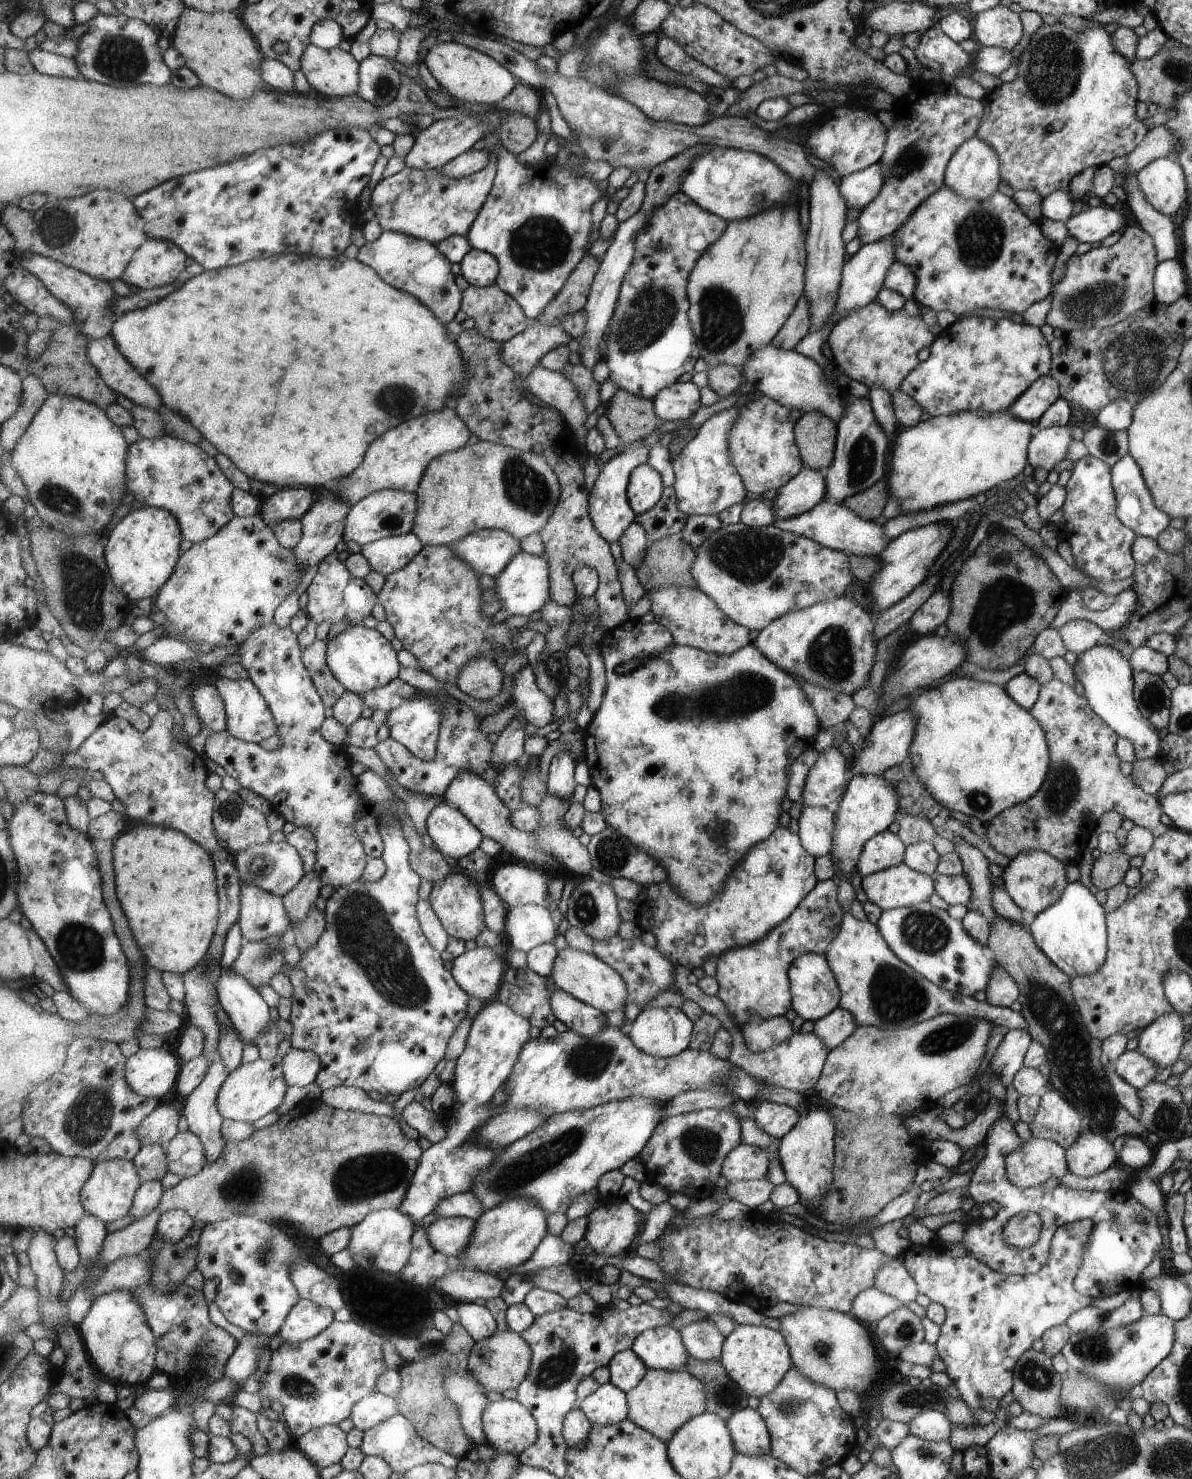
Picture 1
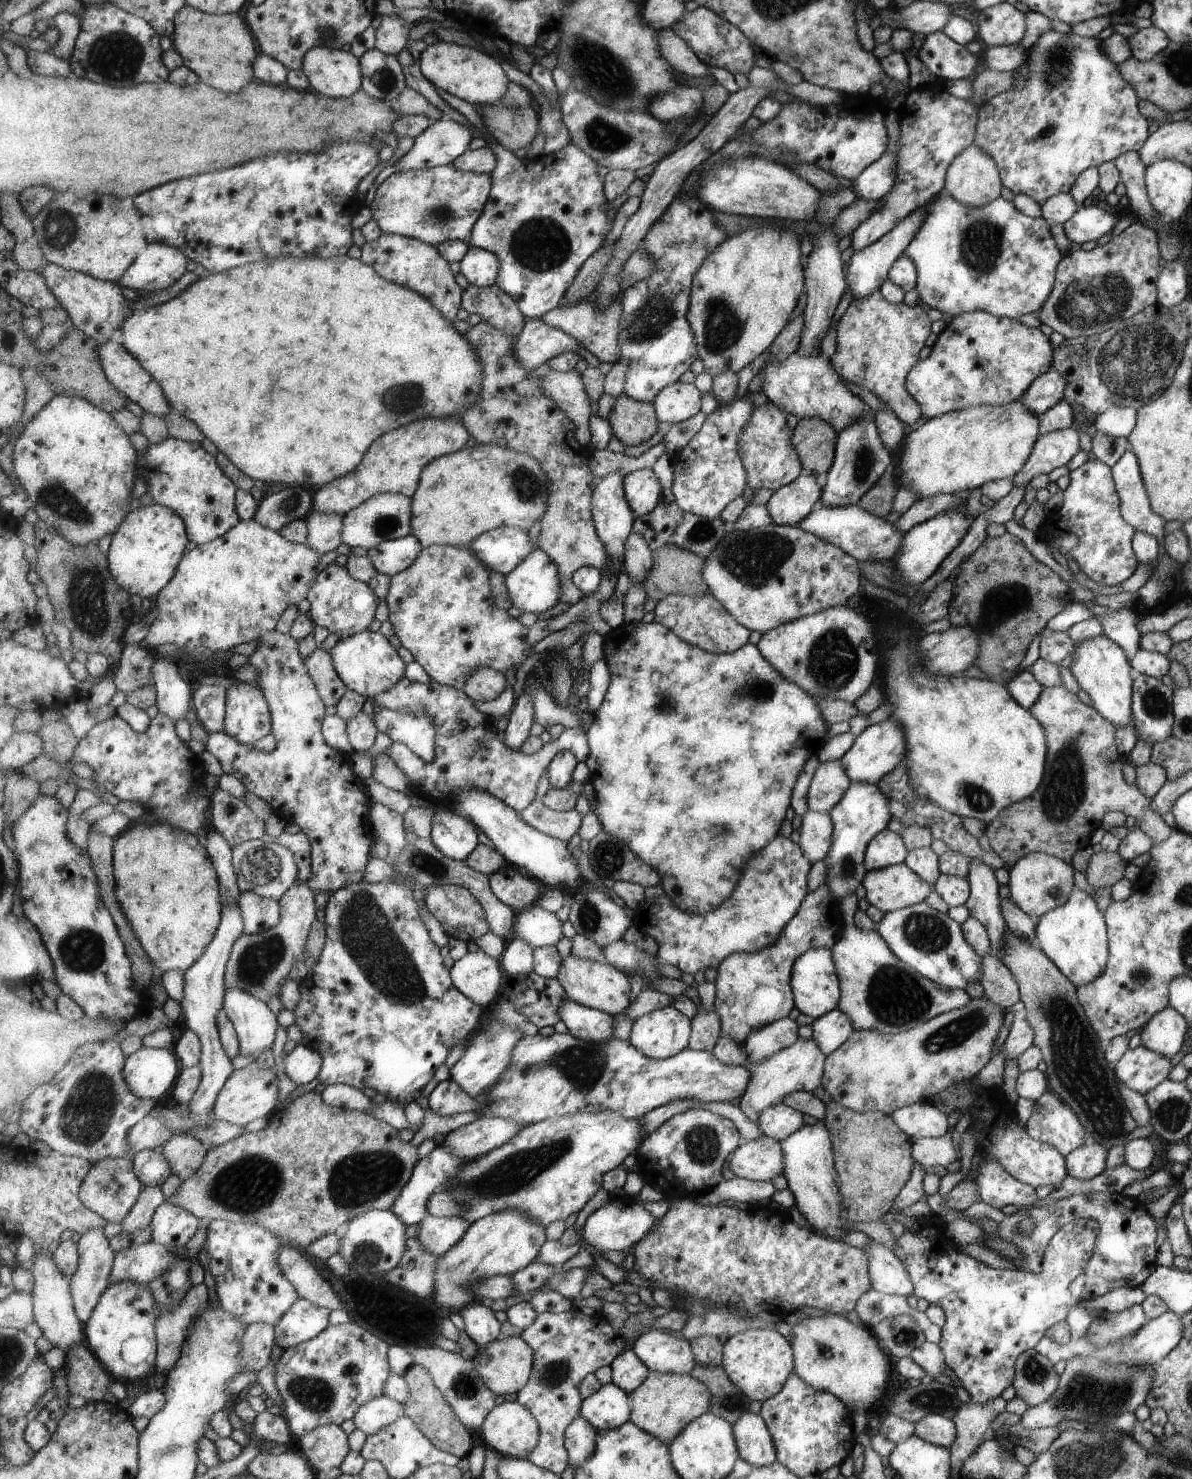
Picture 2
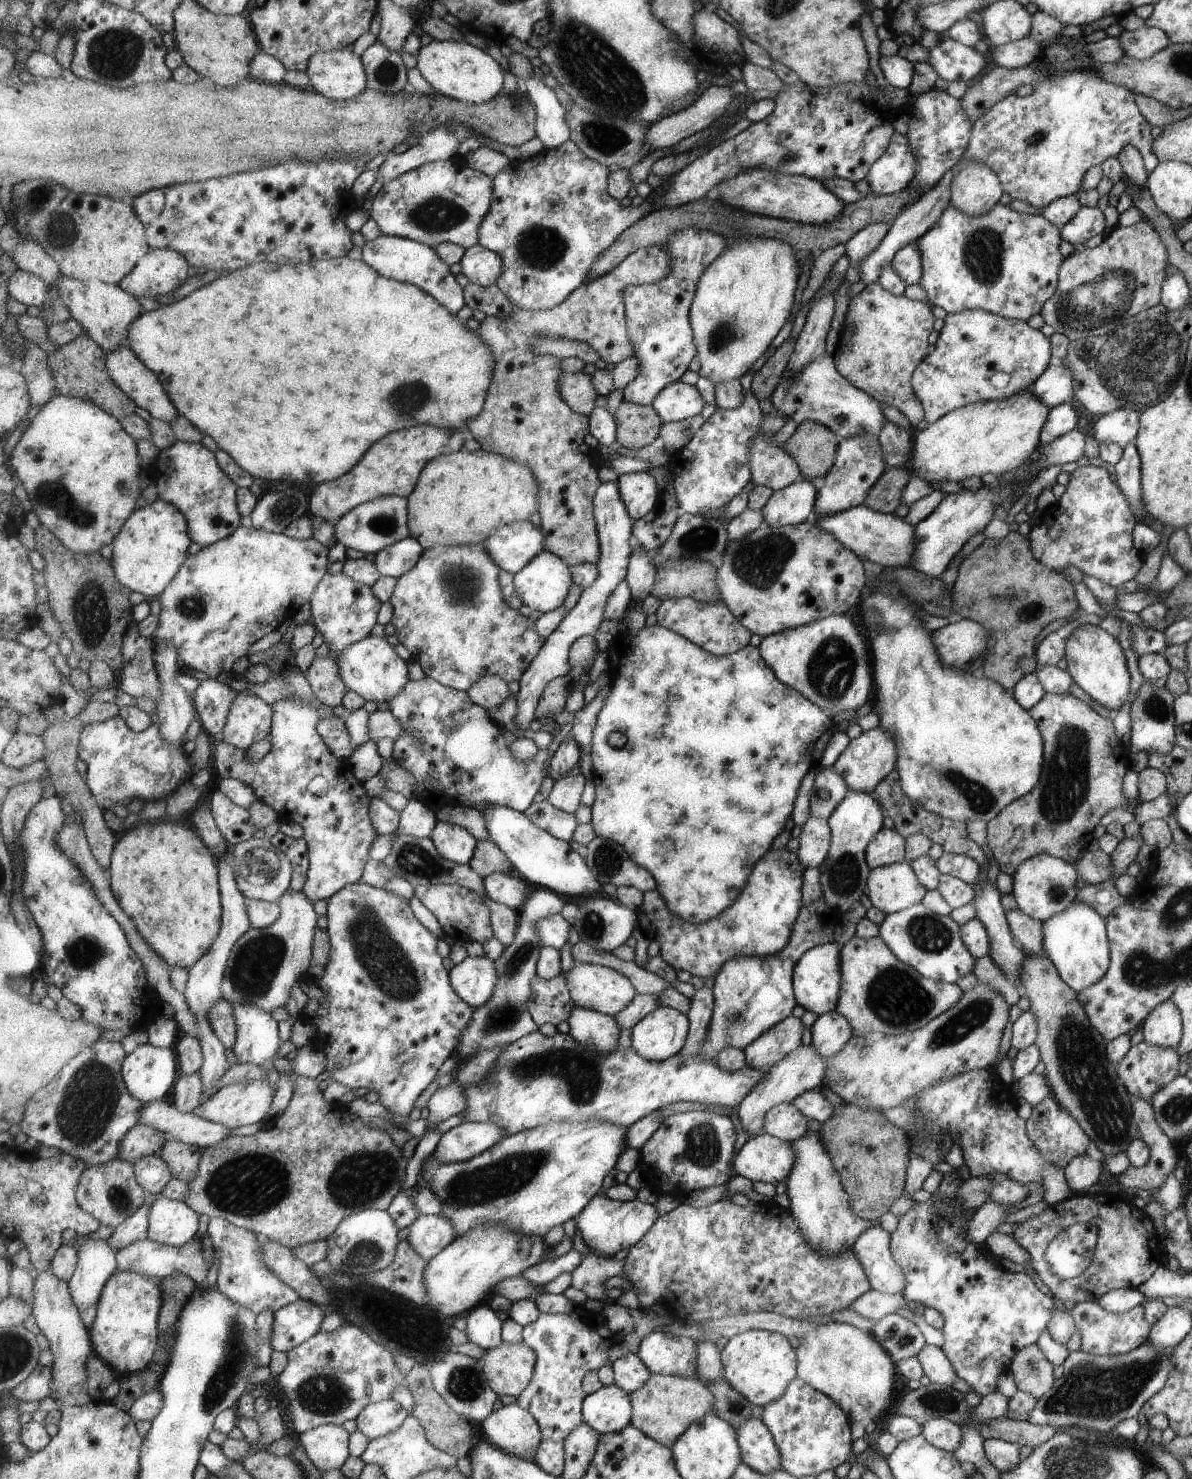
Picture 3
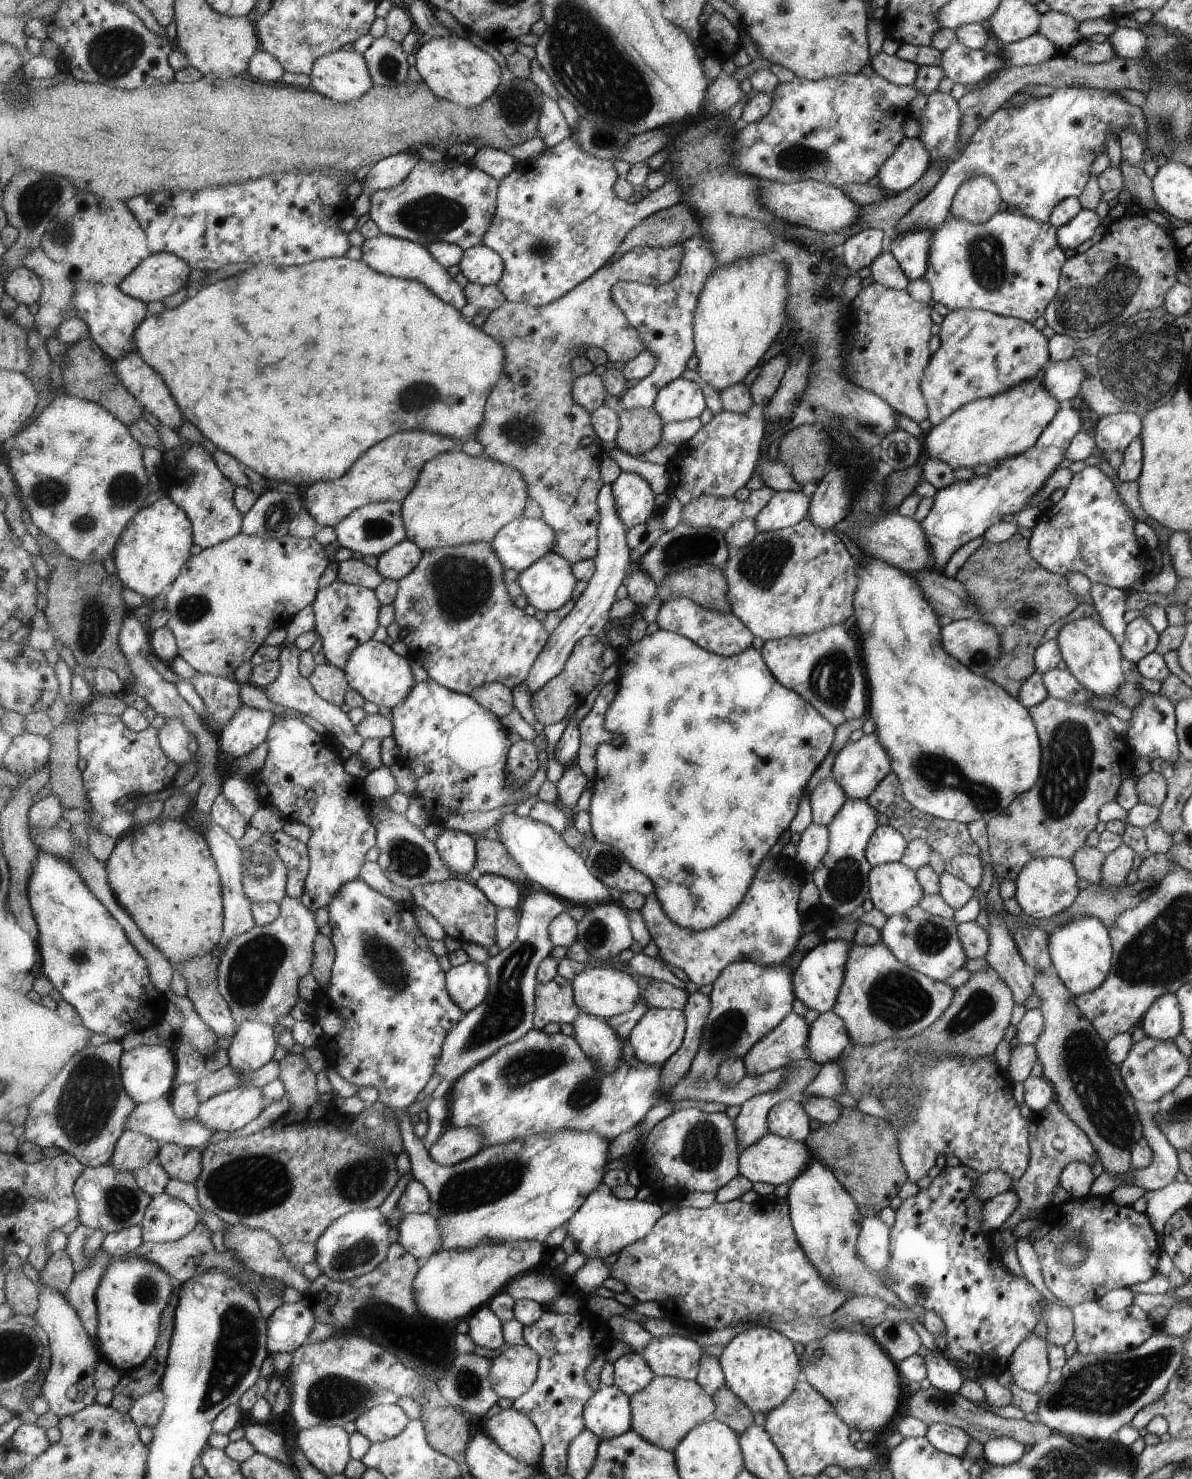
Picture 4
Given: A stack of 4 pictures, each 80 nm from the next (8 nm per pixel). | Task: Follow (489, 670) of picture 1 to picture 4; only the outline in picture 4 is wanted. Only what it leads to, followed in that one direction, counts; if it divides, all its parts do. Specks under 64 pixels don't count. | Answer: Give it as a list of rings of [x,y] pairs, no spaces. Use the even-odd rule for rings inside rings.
[[[487,683],[472,692],[479,704],[503,718],[513,712],[513,690],[503,683]]]

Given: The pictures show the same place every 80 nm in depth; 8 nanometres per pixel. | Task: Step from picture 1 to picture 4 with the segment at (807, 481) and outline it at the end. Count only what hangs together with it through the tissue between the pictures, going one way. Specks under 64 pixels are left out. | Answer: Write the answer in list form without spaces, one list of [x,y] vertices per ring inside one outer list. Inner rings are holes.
[[[777,491],[770,503],[756,516],[758,532],[778,531],[807,518],[811,497],[801,491]]]

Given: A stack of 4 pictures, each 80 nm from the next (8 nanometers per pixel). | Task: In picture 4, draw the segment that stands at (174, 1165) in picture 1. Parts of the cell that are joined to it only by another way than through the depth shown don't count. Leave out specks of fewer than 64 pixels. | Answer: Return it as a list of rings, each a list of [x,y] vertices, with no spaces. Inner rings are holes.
[[[165,1143],[157,1158],[170,1174],[171,1179],[195,1183],[202,1173],[203,1155],[203,1148]]]

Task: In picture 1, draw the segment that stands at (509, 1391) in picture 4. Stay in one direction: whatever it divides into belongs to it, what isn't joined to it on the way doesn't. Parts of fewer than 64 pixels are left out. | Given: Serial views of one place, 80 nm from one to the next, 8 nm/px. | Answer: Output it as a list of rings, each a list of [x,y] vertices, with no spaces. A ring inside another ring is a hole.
[[[498,1330],[491,1338],[475,1343],[470,1354],[468,1370],[482,1382],[487,1391],[494,1390],[501,1393],[519,1388],[530,1371],[532,1358],[531,1345],[523,1338],[522,1333]]]

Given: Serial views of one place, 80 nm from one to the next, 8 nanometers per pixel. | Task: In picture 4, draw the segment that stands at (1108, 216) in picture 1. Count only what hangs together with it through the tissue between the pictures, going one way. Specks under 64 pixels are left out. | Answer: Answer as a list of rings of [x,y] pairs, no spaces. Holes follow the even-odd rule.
[[[1082,208],[1069,222],[1057,229],[1059,246],[1067,253],[1074,252],[1080,243],[1091,238],[1093,230],[1099,224],[1094,210]]]

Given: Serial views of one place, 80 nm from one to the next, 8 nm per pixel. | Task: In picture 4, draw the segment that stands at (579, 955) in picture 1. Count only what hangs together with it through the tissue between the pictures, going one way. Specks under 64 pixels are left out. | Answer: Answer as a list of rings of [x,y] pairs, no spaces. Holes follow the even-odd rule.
[[[615,966],[584,969],[572,981],[574,997],[580,1010],[604,1019],[633,1011],[642,998],[642,988],[636,978]]]

